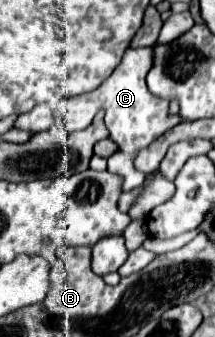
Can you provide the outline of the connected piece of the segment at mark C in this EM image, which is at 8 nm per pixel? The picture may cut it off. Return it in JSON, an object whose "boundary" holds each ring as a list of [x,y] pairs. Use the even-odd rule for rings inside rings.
{"boundary":[[[143,47],[143,49],[127,49],[123,55],[121,65],[113,71],[113,75],[95,91],[87,95],[79,95],[75,99],[69,99],[65,107],[55,109],[55,125],[63,127],[65,131],[79,131],[91,125],[93,117],[103,111],[105,113],[105,125],[109,129],[109,137],[117,143],[119,150],[107,160],[107,170],[112,173],[119,173],[127,177],[127,187],[123,191],[131,191],[139,187],[145,179],[145,173],[135,169],[135,155],[143,147],[149,147],[159,135],[163,135],[167,129],[177,125],[181,121],[179,115],[169,115],[169,103],[165,99],[157,99],[149,93],[145,85],[145,77],[151,69],[153,63],[153,49]],[[79,105],[79,107],[77,107]]]}

